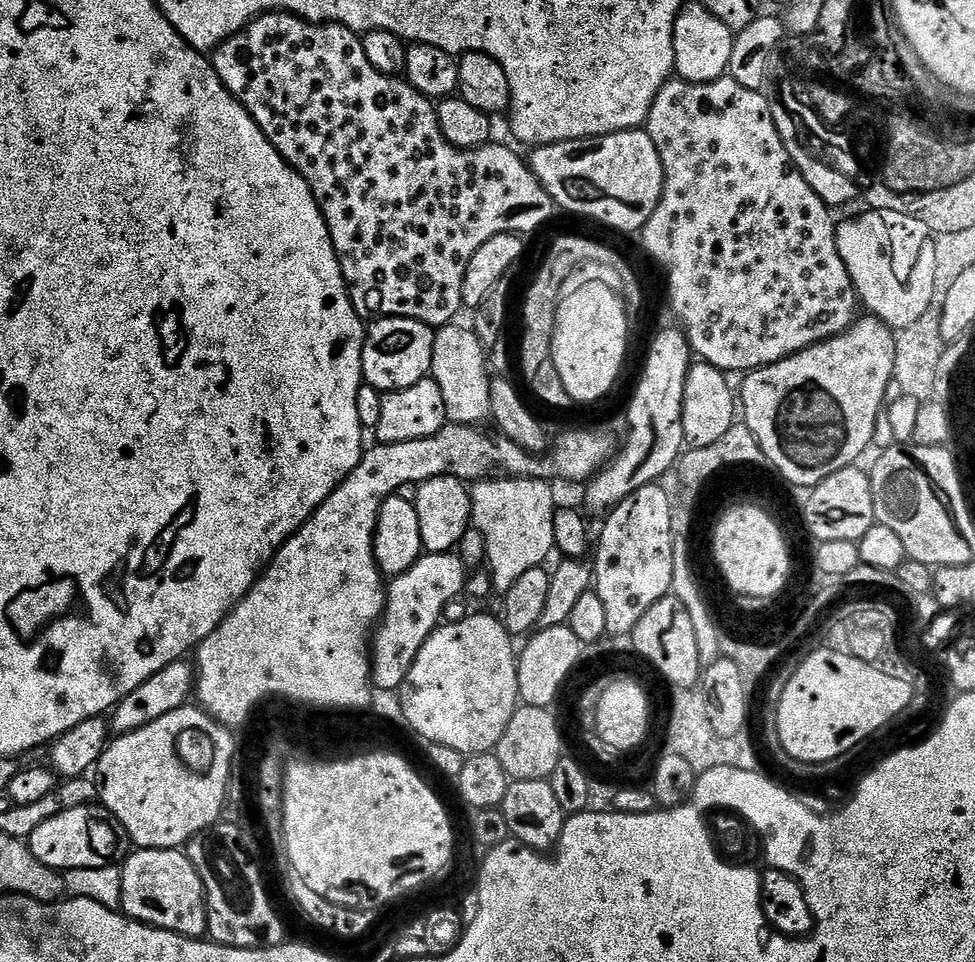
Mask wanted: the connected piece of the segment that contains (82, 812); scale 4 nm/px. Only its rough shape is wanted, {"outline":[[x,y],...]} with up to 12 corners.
{"outline":[[103,806],[42,822],[26,843],[65,873],[116,864],[126,837]]}

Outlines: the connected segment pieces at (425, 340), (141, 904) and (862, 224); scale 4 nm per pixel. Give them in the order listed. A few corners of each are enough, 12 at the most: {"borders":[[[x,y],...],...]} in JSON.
{"borders":[[[410,318],[367,325],[363,383],[397,392],[431,373],[436,332]],[[175,848],[122,860],[130,920],[200,938],[208,926],[196,867]],[[864,210],[836,224],[859,303],[889,328],[934,307],[926,222]]]}

